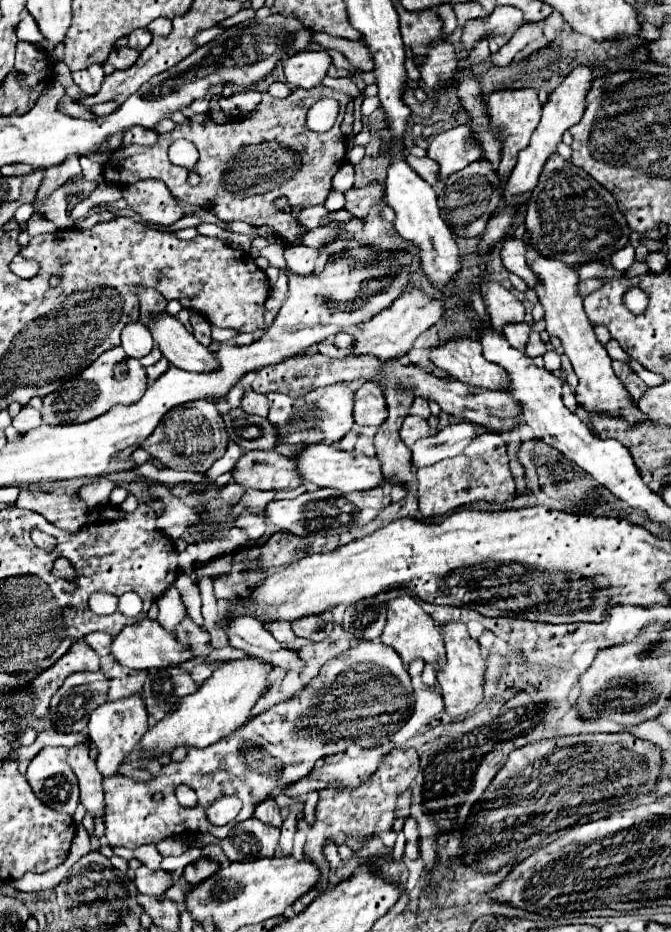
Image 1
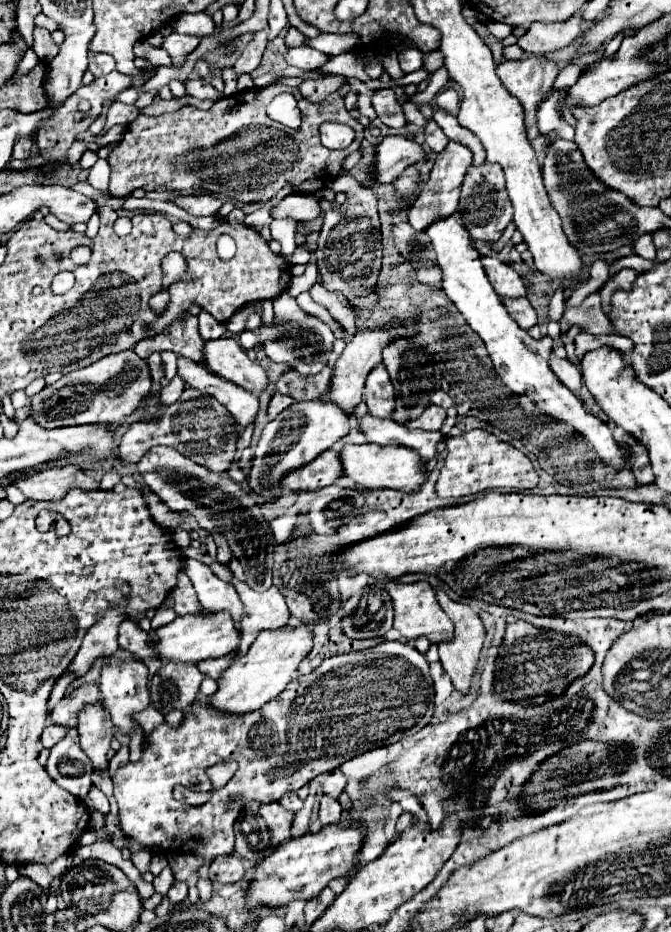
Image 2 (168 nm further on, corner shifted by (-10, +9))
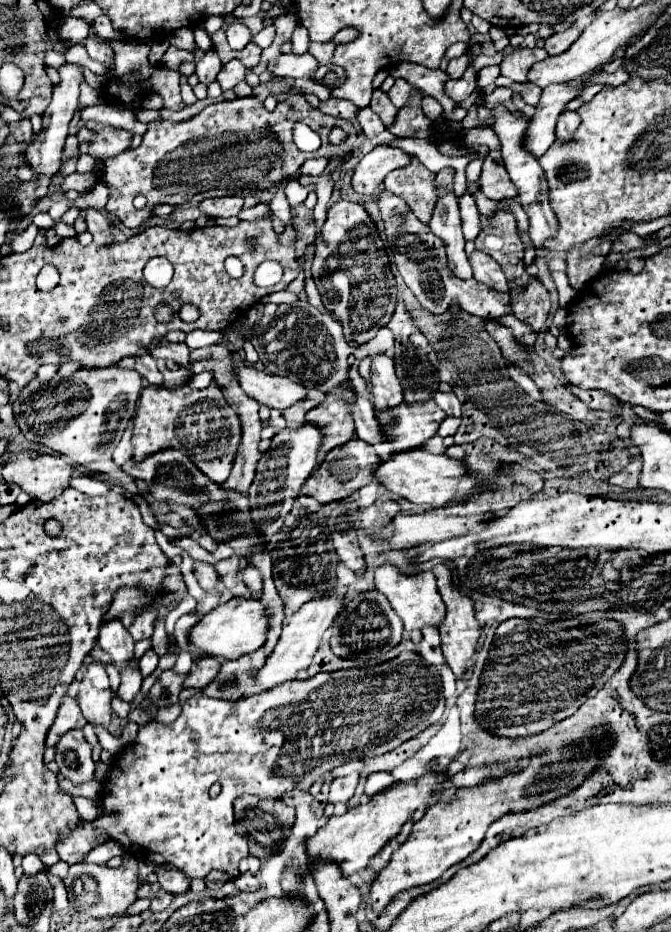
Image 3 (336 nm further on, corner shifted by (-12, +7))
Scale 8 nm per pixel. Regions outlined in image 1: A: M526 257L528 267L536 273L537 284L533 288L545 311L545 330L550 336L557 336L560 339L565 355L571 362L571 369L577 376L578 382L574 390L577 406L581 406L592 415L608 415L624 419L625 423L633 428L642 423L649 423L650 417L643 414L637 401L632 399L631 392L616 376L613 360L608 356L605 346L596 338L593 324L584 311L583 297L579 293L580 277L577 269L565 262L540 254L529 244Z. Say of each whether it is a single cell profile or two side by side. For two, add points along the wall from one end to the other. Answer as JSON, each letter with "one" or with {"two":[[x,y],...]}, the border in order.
{"A":"one"}

